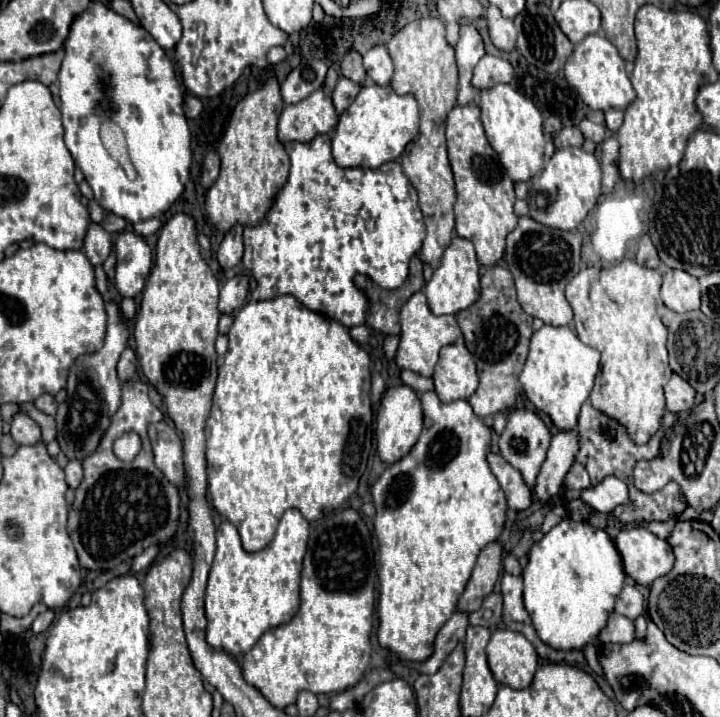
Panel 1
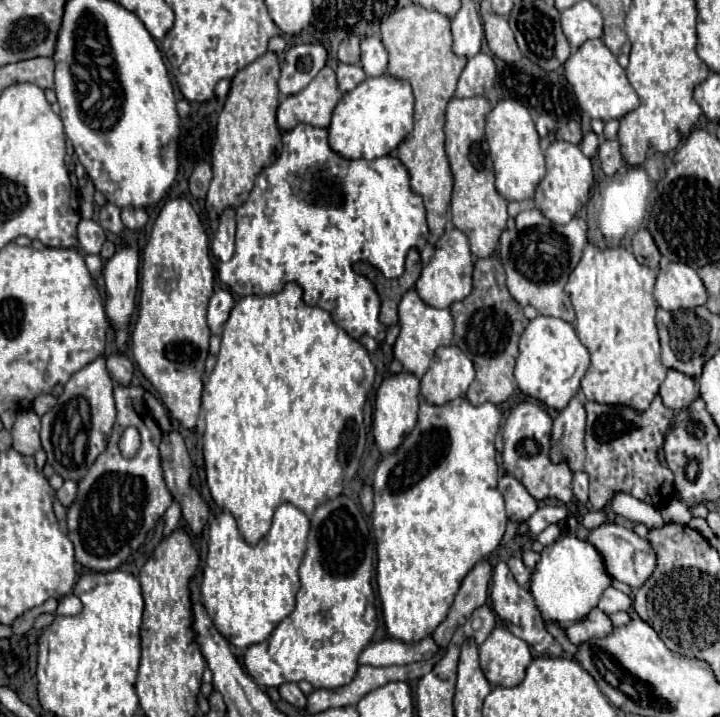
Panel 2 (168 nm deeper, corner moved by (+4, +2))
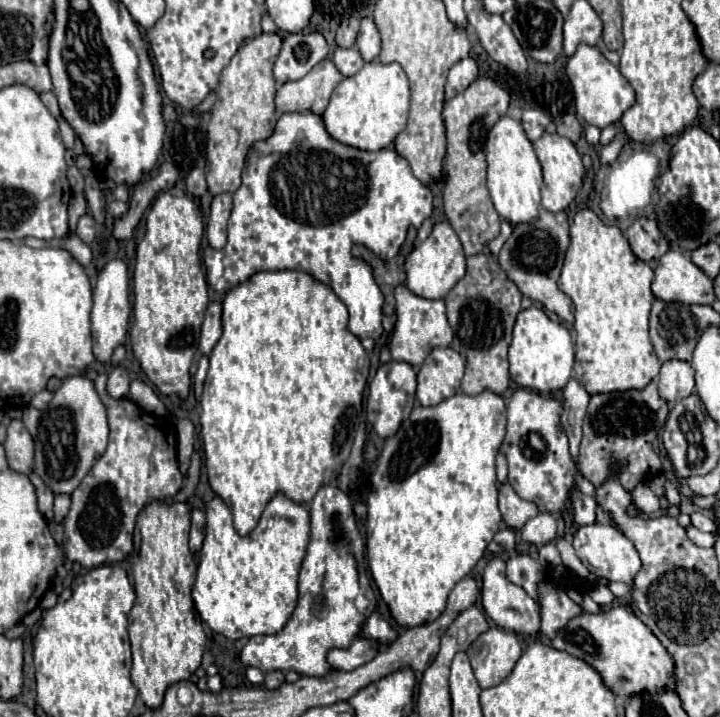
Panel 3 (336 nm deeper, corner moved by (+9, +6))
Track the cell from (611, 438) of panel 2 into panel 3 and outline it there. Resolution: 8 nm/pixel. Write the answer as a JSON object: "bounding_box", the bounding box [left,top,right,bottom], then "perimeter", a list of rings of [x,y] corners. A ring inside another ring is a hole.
{"bounding_box":[580,378,668,492],"perimeter":[[[654,378],[642,390],[624,390],[594,394],[584,420],[584,438],[580,444],[580,470],[594,486],[600,486],[610,474],[616,474],[622,486],[630,492],[634,484],[656,476],[660,472],[660,458],[652,450],[652,440],[656,432],[664,426],[668,416],[668,404],[658,396],[658,378]],[[618,460],[628,460],[628,466],[614,470],[612,464]]]}

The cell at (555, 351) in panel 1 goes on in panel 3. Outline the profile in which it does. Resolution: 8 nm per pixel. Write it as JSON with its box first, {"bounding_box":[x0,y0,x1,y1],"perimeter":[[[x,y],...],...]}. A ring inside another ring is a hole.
{"bounding_box":[508,306,574,392],"perimeter":[[[530,306],[526,310],[520,310],[516,318],[508,360],[510,360],[512,380],[518,386],[524,386],[536,392],[556,392],[564,388],[566,380],[570,380],[572,376],[574,342],[570,332],[564,326],[552,322],[542,308]]]}

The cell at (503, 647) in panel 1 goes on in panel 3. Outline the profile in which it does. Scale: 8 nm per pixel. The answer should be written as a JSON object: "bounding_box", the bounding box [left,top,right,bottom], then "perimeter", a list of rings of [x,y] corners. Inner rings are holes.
{"bounding_box":[466,626,522,690],"perimeter":[[[492,626],[468,646],[466,654],[480,688],[486,690],[498,686],[512,672],[522,648],[514,632]]]}

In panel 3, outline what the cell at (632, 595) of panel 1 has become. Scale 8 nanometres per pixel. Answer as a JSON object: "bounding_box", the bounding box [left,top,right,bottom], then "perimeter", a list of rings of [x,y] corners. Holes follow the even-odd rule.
{"bounding_box":[590,584,614,606],"perimeter":[[[596,584],[592,590],[590,590],[590,596],[596,604],[600,606],[612,606],[614,602],[614,594],[610,592],[610,588],[606,584]]]}

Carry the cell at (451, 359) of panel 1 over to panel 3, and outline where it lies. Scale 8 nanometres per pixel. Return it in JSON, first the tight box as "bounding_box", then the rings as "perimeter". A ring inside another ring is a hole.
{"bounding_box":[416,348,464,406],"perimeter":[[[434,348],[434,352],[426,356],[422,368],[418,370],[416,400],[422,406],[440,404],[460,390],[462,376],[464,360],[460,354],[452,348]]]}

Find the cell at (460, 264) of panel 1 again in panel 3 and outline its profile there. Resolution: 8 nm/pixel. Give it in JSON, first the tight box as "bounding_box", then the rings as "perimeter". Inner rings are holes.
{"bounding_box":[404,222,466,298],"perimeter":[[[436,222],[430,236],[414,246],[404,262],[406,270],[406,286],[422,298],[444,298],[446,292],[464,276],[466,272],[466,256],[462,252],[462,244],[450,226],[450,222]]]}

